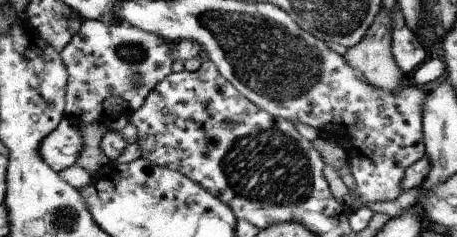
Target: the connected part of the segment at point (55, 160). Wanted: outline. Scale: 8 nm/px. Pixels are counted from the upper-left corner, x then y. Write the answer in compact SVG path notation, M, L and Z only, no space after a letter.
M64 120L58 129L45 139L41 154L45 163L61 172L76 165L84 147L79 128L73 126L69 120Z

